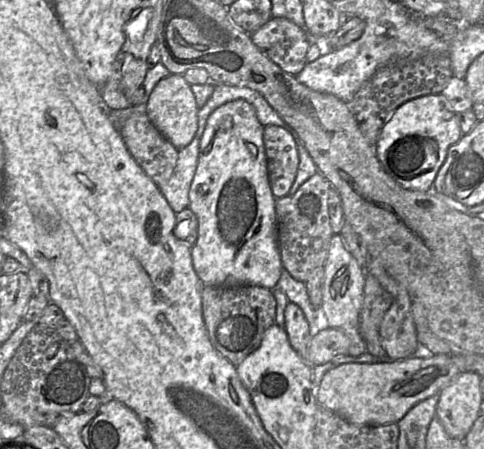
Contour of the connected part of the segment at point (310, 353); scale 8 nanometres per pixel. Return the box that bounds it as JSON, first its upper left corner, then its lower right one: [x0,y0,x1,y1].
[305,328,350,366]

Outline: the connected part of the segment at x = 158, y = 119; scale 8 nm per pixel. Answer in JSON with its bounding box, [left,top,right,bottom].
[146,74,198,150]

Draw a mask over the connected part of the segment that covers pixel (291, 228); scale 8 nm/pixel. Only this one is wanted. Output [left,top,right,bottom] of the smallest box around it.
[276,172,333,282]

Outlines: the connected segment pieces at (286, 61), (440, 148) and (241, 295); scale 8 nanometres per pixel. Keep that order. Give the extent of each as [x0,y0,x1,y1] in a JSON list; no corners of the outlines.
[[251,17,312,76],[375,94,463,189],[201,285,276,367]]

